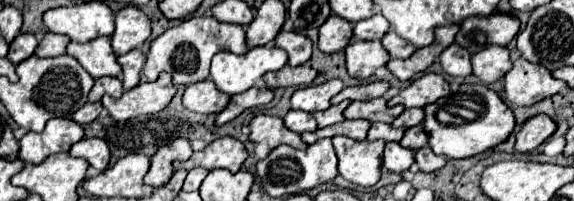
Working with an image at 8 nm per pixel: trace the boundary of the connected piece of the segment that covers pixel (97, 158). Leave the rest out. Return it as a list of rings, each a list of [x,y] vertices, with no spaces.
[[[82,138],[80,142],[76,142],[70,148],[70,156],[84,158],[84,160],[88,160],[90,166],[94,166],[96,170],[102,172],[108,166],[110,150],[108,150],[108,144],[100,138]]]

